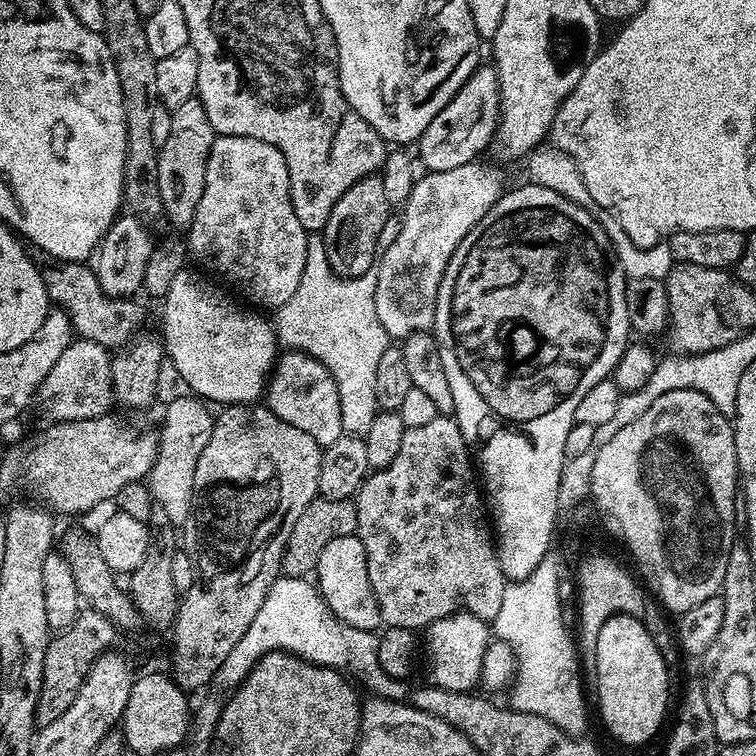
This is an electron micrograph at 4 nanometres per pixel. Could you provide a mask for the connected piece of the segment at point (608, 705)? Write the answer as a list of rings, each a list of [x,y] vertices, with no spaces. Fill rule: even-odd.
[[[635,616],[610,617],[598,635],[596,700],[609,734],[624,744],[654,739],[668,712],[668,664],[644,622]]]

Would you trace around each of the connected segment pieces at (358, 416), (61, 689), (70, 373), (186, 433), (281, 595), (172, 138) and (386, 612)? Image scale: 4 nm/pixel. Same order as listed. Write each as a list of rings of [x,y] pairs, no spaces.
[[[312,238],[306,250],[306,270],[302,270],[302,282],[298,282],[294,298],[274,312],[277,341],[285,349],[318,358],[338,382],[342,426],[350,436],[363,437],[374,423],[378,411],[374,398],[378,362],[390,347],[390,337],[374,308],[375,286],[375,271],[353,280],[341,280],[334,270],[330,270],[323,239]]]
[[[85,607],[70,627],[57,631],[49,639],[42,670],[42,690],[38,694],[36,707],[37,725],[49,724],[54,722],[54,718],[62,718],[62,714],[66,714],[66,710],[79,694],[82,682],[88,677],[92,664],[115,645],[112,643],[115,642],[116,635],[116,625],[93,608]]]
[[[73,339],[66,346],[66,350],[62,350],[58,362],[54,362],[50,374],[46,374],[46,378],[41,382],[36,393],[37,405],[40,404],[48,416],[47,419],[55,423],[93,420],[107,415],[111,411],[110,406],[113,407],[114,404],[111,365],[109,349],[93,340]]]
[[[195,395],[176,398],[163,411],[164,425],[158,428],[158,454],[154,458],[154,466],[148,472],[146,483],[152,491],[154,503],[162,506],[162,511],[168,515],[172,524],[182,526],[190,518],[194,470],[198,470],[198,458],[206,442],[210,442],[214,412]]]
[[[282,574],[270,586],[266,602],[262,602],[254,622],[250,622],[250,627],[247,628],[246,634],[242,634],[238,646],[234,646],[234,650],[230,650],[230,655],[226,657],[226,662],[222,662],[218,680],[219,683],[224,683],[228,690],[235,689],[267,652],[274,651],[303,656],[311,664],[320,664],[324,668],[344,670],[352,660],[351,638],[353,639],[346,631],[345,625],[324,605],[320,590],[311,579]]]
[[[199,98],[182,102],[182,106],[171,109],[168,133],[163,133],[158,148],[158,194],[162,198],[164,220],[180,230],[186,230],[194,222],[198,202],[202,202],[202,186],[206,186],[206,162],[210,146],[217,134],[206,118],[206,110]]]
[[[438,414],[434,422],[426,426],[405,428],[402,446],[394,462],[390,462],[390,466],[385,468],[375,469],[365,476],[363,484],[354,496],[354,503],[358,510],[356,535],[359,536],[362,546],[366,546],[366,566],[370,570],[370,586],[374,586],[374,598],[380,611],[380,618],[387,627],[424,630],[429,624],[438,622],[439,619],[444,619],[448,615],[454,615],[456,612],[468,612],[487,622],[495,621],[498,610],[502,607],[502,594],[506,581],[502,574],[502,566],[498,562],[494,532],[490,527],[489,517],[486,515],[486,500],[482,495],[477,473],[474,471],[474,460],[470,455],[466,438],[452,416]]]

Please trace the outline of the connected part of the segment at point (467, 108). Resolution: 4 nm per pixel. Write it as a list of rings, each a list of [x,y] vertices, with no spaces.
[[[481,66],[466,78],[466,82],[438,110],[434,122],[426,126],[420,135],[420,160],[428,172],[454,170],[454,166],[466,166],[473,163],[493,143],[496,134],[496,123],[500,120],[500,87],[496,77],[496,69],[492,66]]]

